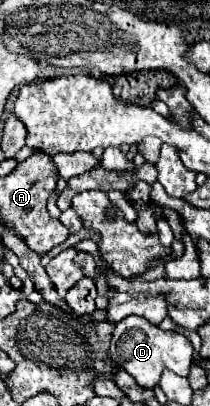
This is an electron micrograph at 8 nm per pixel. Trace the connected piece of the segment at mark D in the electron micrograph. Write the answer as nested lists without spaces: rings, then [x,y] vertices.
[[[128,316],[114,326],[110,340],[110,358],[114,358],[114,364],[126,370],[142,388],[154,388],[164,370],[172,370],[178,376],[186,376],[190,372],[192,344],[180,332],[166,332],[146,322],[146,318]]]

